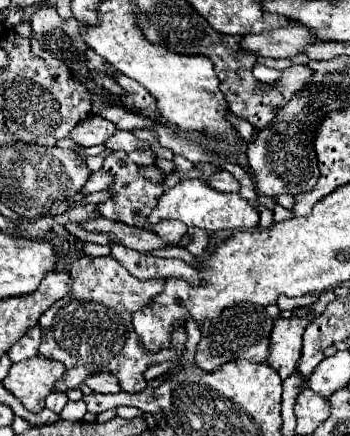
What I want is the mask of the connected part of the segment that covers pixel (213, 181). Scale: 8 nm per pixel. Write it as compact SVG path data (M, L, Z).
M217 169L207 177L207 183L217 191L239 191L239 183L225 169Z

